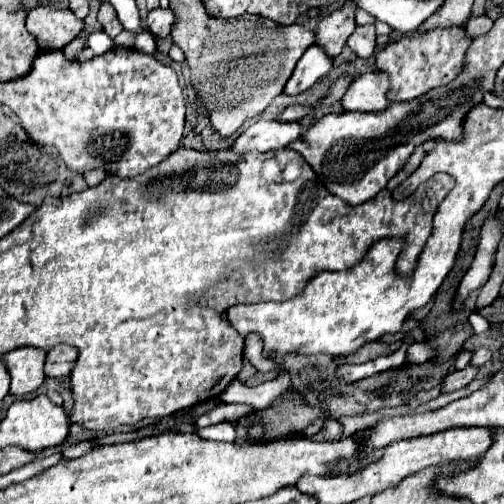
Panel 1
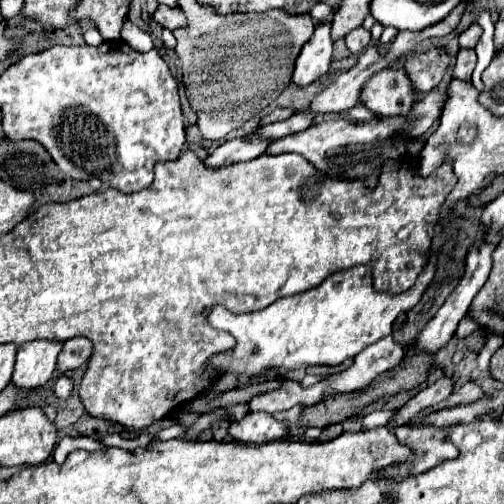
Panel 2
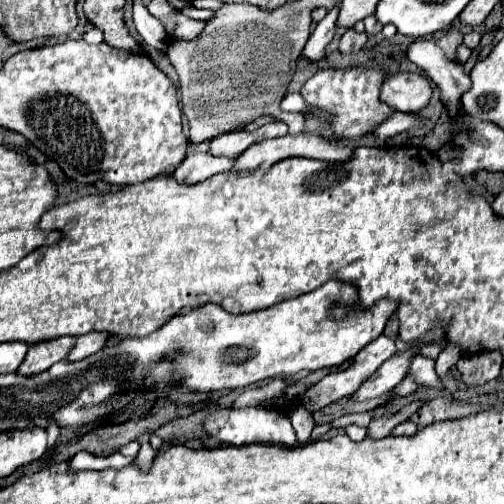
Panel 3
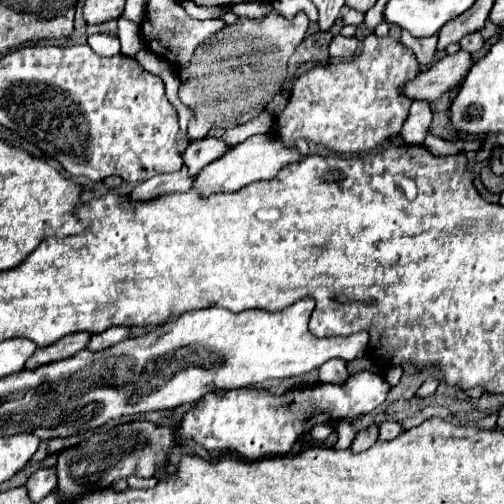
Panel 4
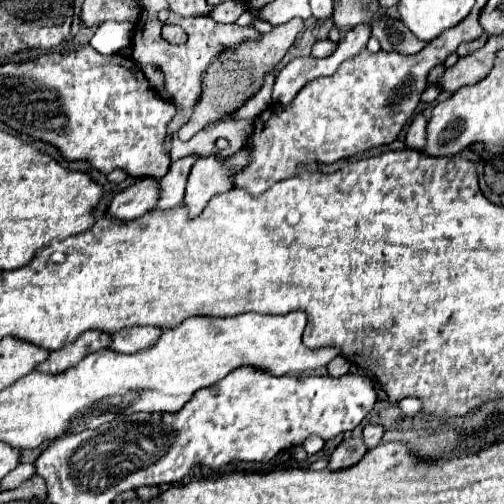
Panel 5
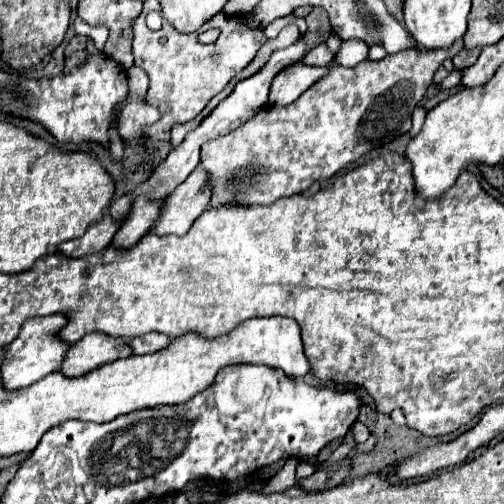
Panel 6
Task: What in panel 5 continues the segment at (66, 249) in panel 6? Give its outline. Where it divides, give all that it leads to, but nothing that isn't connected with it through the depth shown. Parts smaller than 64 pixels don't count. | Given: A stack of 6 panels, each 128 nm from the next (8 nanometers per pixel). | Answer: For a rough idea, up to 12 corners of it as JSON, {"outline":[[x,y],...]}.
{"outline":[[142,178],[120,190],[108,214],[134,220],[150,212],[160,184]]}

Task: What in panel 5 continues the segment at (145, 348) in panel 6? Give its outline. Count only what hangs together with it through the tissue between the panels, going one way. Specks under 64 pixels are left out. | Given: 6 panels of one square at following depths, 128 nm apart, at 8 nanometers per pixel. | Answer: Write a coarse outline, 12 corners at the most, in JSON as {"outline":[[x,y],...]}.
{"outline":[[138,326],[112,334],[112,350],[138,352],[160,328]]}

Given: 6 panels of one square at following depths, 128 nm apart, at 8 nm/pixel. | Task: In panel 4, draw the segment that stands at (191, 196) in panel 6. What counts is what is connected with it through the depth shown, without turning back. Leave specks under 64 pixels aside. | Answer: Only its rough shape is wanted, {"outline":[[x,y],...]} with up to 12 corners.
{"outline":[[272,134],[250,136],[204,166],[204,196],[272,180],[304,158]]}

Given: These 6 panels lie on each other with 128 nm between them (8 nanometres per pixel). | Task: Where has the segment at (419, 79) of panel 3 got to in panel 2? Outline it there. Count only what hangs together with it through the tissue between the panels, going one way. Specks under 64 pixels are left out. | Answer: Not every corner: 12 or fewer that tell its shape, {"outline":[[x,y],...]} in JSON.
{"outline":[[384,68],[360,90],[378,116],[406,114],[414,102],[404,70]]}

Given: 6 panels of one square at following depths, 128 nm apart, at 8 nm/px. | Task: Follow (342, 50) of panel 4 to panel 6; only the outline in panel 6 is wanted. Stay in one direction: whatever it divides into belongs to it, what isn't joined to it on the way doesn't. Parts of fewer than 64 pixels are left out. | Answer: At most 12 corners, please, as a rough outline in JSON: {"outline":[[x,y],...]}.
{"outline":[[318,44],[304,56],[310,66],[330,66],[334,54]]}

